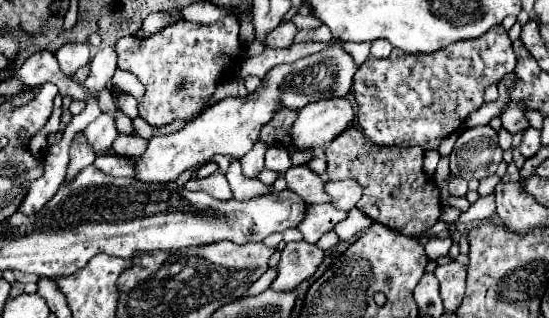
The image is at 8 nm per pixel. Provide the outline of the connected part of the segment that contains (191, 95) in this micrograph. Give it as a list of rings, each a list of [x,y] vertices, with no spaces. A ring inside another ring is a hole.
[[[225,16],[215,24],[201,26],[191,22],[177,22],[147,38],[143,44],[133,36],[117,42],[119,68],[137,74],[147,88],[143,104],[139,104],[139,116],[151,126],[165,126],[173,120],[187,120],[197,114],[215,92],[223,74],[231,72],[233,60],[241,58],[239,20]],[[185,82],[185,88],[181,86]]]

